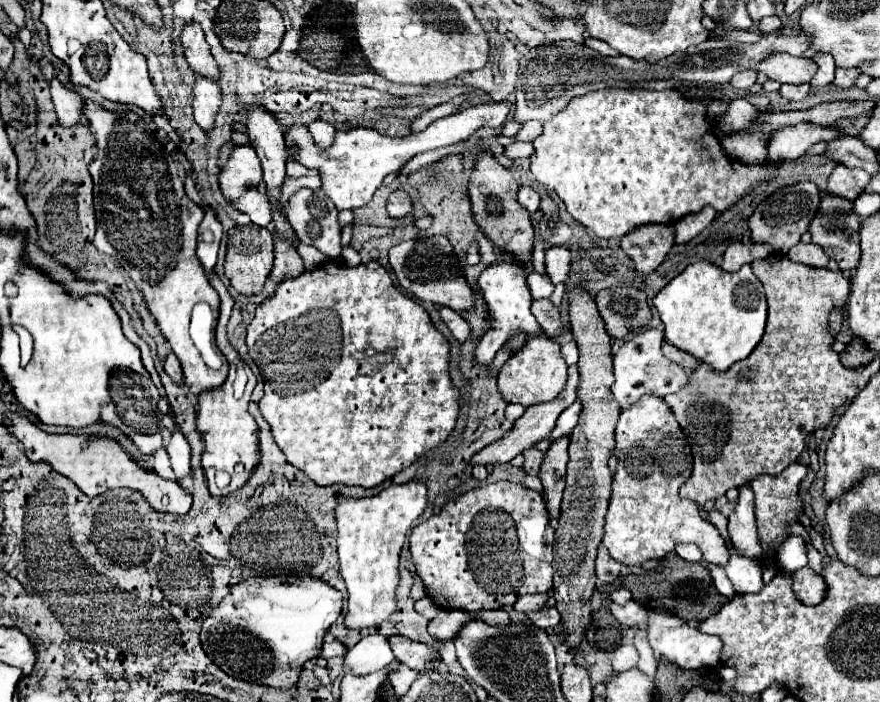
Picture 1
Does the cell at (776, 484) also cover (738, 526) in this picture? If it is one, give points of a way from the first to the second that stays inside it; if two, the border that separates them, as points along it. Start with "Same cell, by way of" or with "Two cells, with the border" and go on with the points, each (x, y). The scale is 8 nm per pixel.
Two cells, with the border (750, 485), (751, 489), (753, 489), (753, 493), (755, 493), (755, 522), (757, 524), (758, 540), (760, 541), (761, 547), (763, 548), (762, 557)

